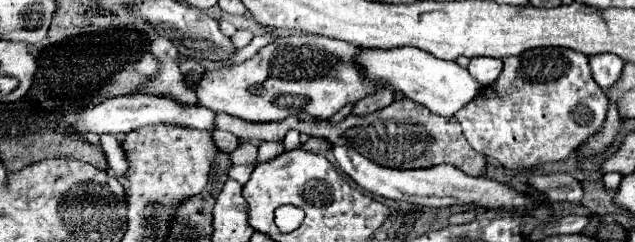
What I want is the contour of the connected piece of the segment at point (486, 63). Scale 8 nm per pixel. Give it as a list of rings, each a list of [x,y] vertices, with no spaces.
[[[472,58],[468,64],[468,72],[474,78],[478,78],[478,82],[482,86],[488,86],[502,72],[502,60],[498,60],[498,58]]]

